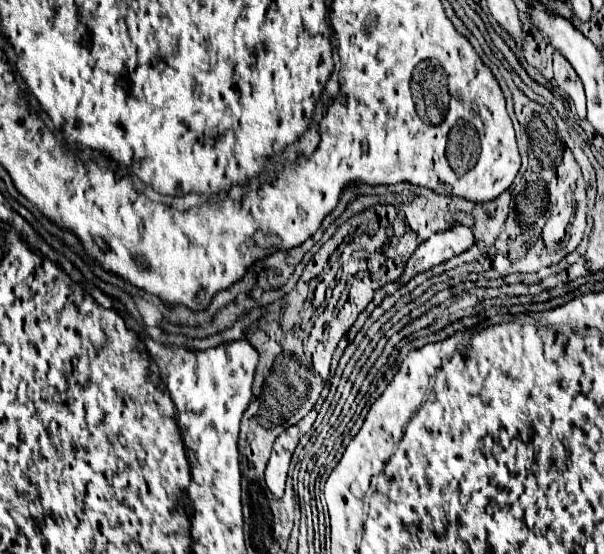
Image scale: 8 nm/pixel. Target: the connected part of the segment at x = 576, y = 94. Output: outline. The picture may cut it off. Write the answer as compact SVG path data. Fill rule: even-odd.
M561 52L553 54L553 70L555 70L555 82L557 82L557 86L573 100L579 118L585 118L587 106L585 106L583 84L579 82L577 72L573 70L573 66L567 62L567 58Z

